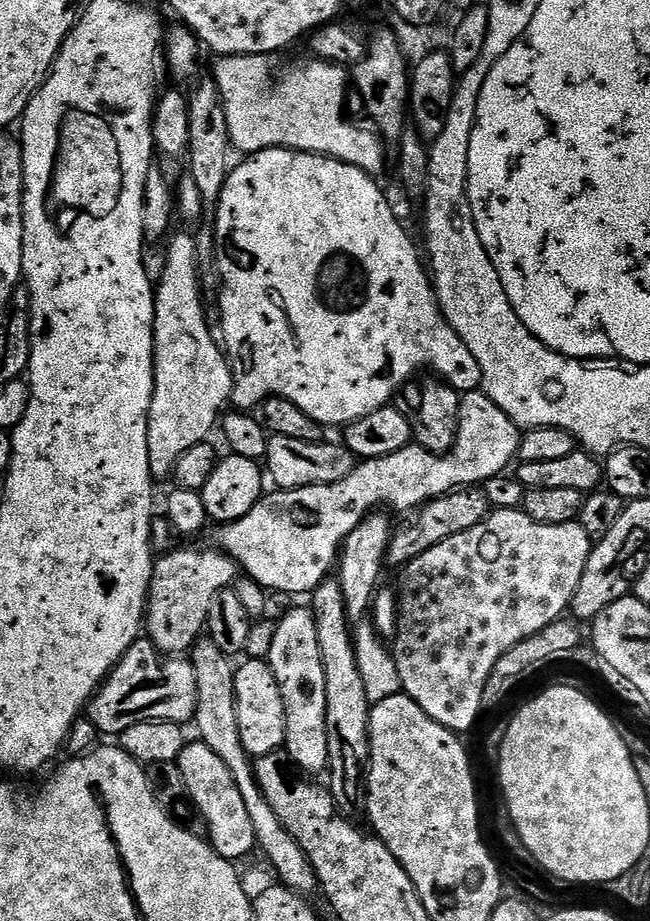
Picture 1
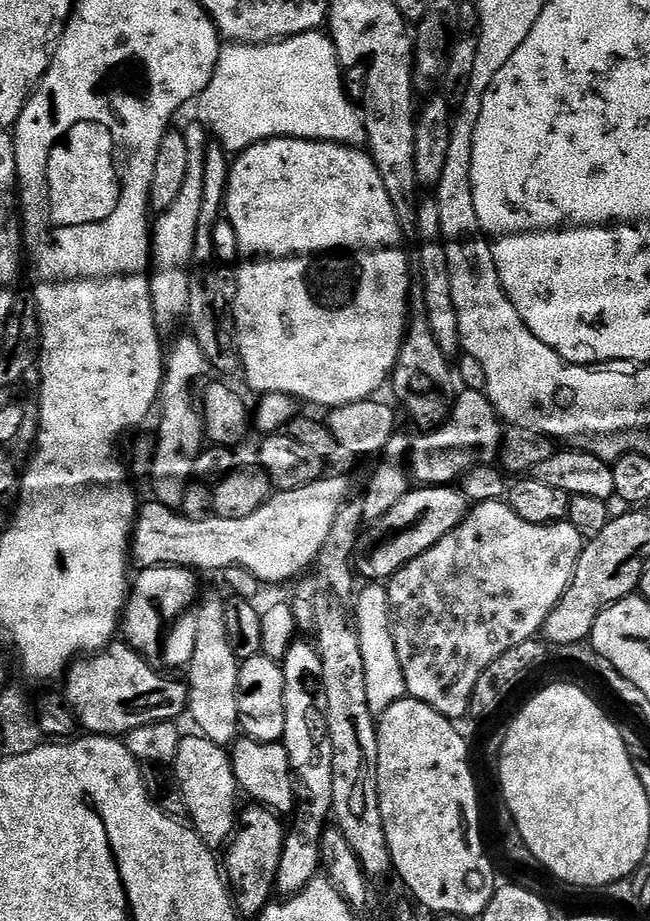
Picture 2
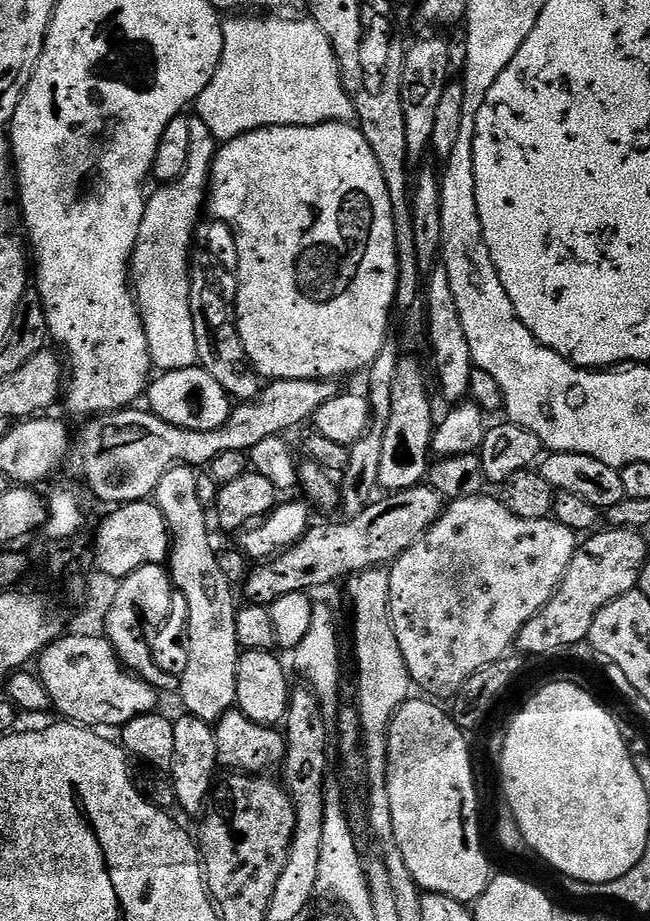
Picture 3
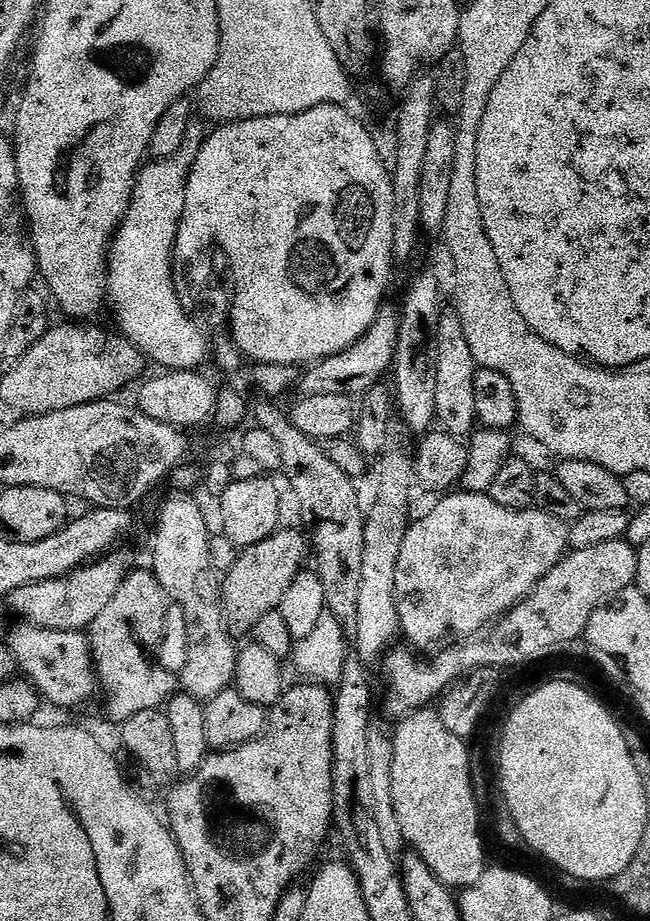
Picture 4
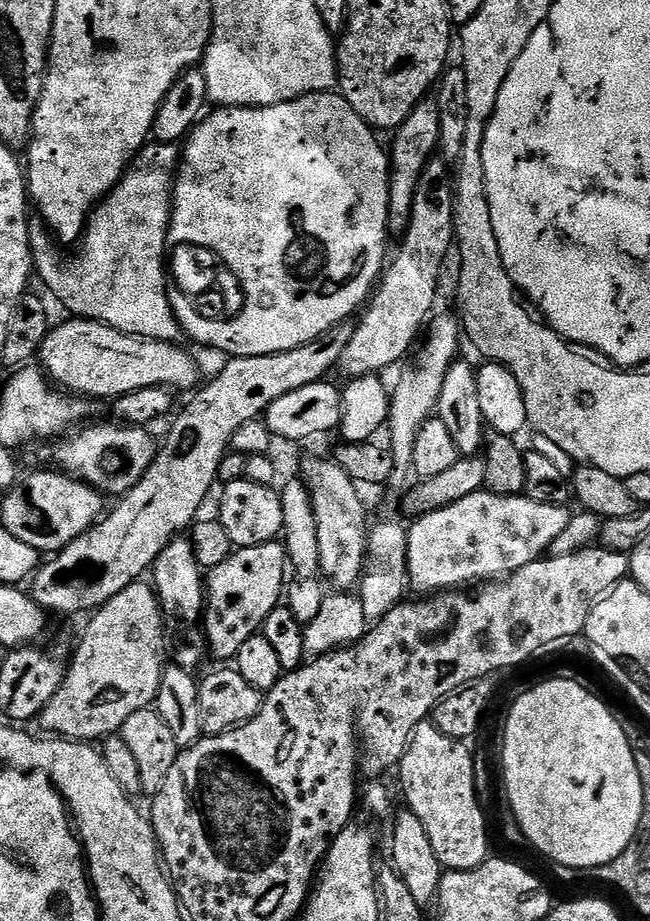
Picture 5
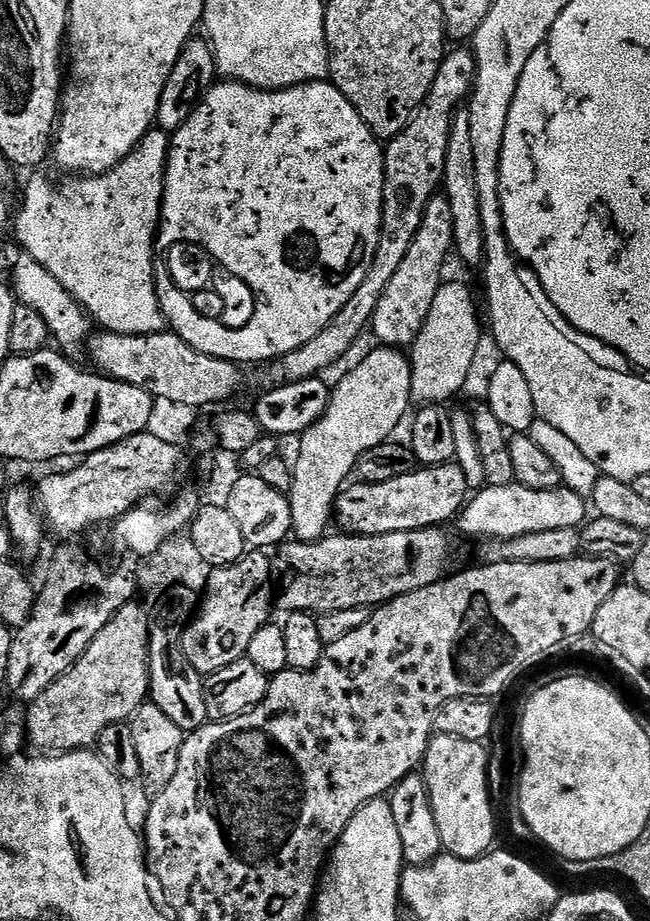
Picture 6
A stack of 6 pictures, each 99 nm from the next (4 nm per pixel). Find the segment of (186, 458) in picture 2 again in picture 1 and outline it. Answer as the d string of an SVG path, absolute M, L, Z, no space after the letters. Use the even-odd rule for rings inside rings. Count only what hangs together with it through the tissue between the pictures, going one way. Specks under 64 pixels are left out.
M184 232L174 236L167 241L168 261L154 288L154 394L146 430L146 450L150 454L153 478L171 477L178 458L182 458L190 446L205 443L215 428L217 431L218 421L234 396L232 367L217 337L216 340L212 337L204 300L200 297L196 237Z

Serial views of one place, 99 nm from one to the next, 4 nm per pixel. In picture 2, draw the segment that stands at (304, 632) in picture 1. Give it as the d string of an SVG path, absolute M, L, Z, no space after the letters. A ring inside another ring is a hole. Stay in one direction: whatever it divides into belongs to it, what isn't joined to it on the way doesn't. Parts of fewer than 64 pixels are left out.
M297 639L286 650L282 661L286 682L286 730L283 746L288 755L295 783L308 796L301 795L291 813L292 825L284 834L284 849L278 862L275 891L281 897L293 896L321 875L320 848L330 824L334 802L334 746L330 746L330 730L326 726L326 682L322 682L322 658L315 643Z

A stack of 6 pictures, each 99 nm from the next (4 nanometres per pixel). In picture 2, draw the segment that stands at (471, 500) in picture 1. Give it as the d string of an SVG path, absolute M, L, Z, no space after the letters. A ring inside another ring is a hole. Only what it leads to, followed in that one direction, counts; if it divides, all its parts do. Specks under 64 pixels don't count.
M430 484L413 487L395 506L390 506L382 518L371 521L363 529L359 575L364 575L368 582L391 580L398 570L402 570L402 566L406 566L406 562L414 562L414 558L426 554L430 546L442 542L450 530L454 530L468 517L469 507L466 494L462 494L458 486Z

